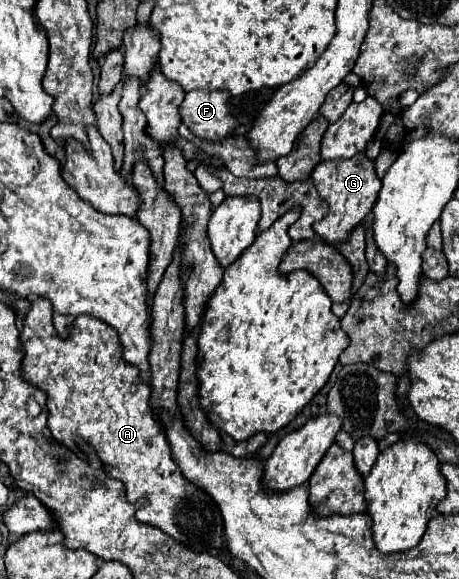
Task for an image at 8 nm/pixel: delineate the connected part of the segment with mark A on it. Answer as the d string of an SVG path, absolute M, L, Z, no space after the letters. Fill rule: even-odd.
M36 299L24 319L24 329L20 333L20 341L24 347L24 361L22 361L22 373L28 383L38 385L42 391L46 391L48 401L48 427L56 441L68 445L72 451L78 451L78 437L90 443L98 457L104 463L104 471L108 471L110 477L120 479L128 493L128 503L136 507L136 519L142 523L148 523L152 527L160 527L166 535L174 537L178 543L186 545L188 549L196 553L210 553L220 555L224 547L224 529L222 529L222 515L210 495L202 491L200 487L192 485L178 465L172 461L168 441L164 437L162 425L152 415L150 407L150 393L152 389L148 383L138 379L136 367L124 363L120 341L116 331L108 327L104 321L80 315L72 327L72 335L68 339L60 339L54 323L52 323L52 309L46 299Z

